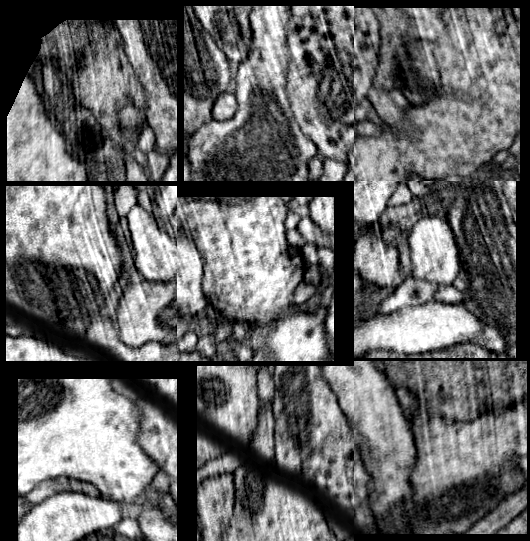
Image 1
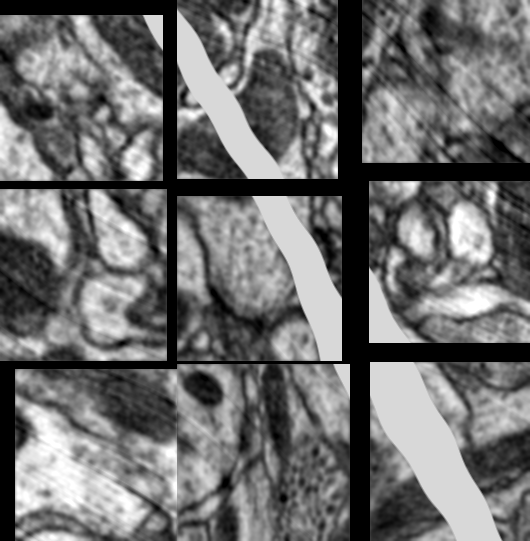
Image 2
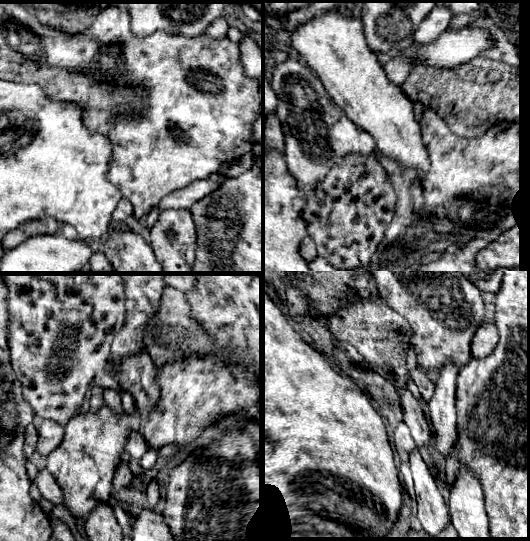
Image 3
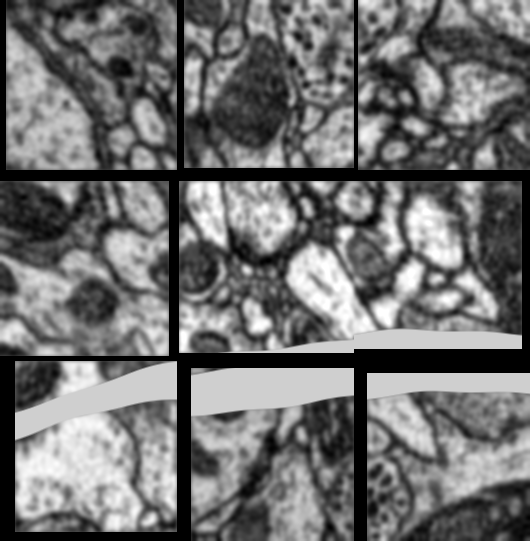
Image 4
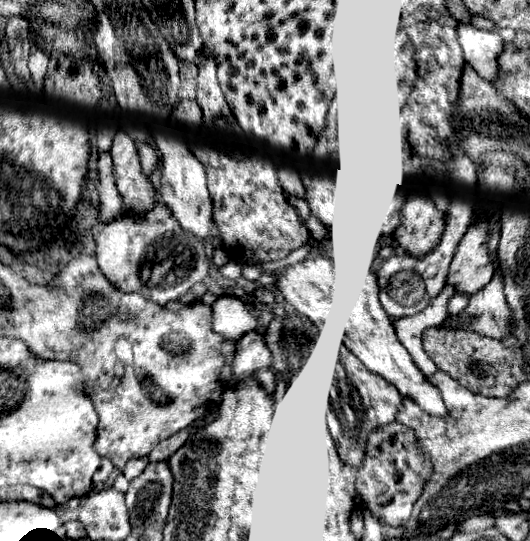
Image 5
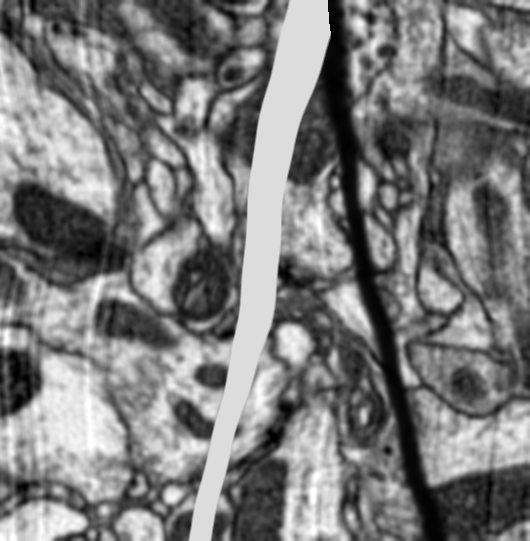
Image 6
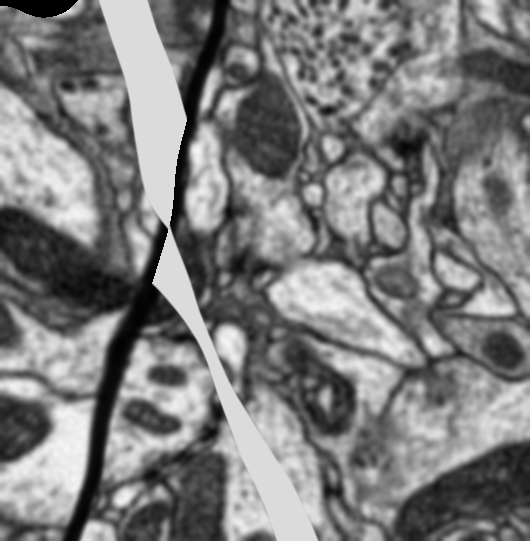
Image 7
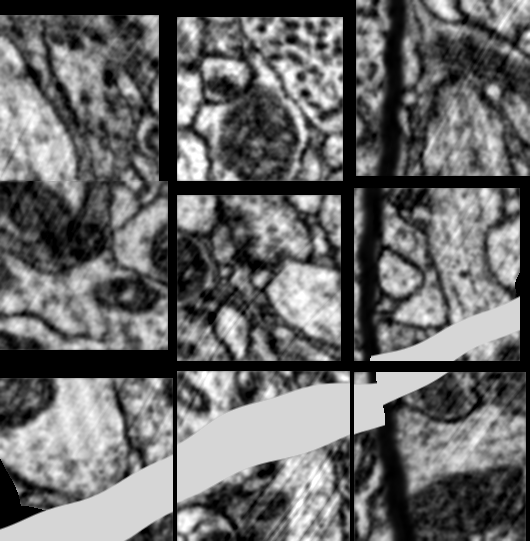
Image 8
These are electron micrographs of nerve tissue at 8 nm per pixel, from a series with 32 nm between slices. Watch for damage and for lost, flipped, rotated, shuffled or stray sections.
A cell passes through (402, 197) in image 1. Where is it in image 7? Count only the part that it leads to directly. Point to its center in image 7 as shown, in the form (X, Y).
(399, 183)

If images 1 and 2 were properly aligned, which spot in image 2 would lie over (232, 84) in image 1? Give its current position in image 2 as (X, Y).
(237, 52)

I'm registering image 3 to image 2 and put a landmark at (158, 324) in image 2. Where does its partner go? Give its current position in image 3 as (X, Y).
(178, 17)

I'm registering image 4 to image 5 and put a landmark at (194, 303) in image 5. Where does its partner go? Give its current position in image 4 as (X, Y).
(223, 306)

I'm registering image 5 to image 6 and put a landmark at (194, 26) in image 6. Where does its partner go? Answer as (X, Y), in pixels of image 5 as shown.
(151, 61)

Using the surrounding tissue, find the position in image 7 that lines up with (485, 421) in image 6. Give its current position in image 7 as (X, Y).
(524, 384)

